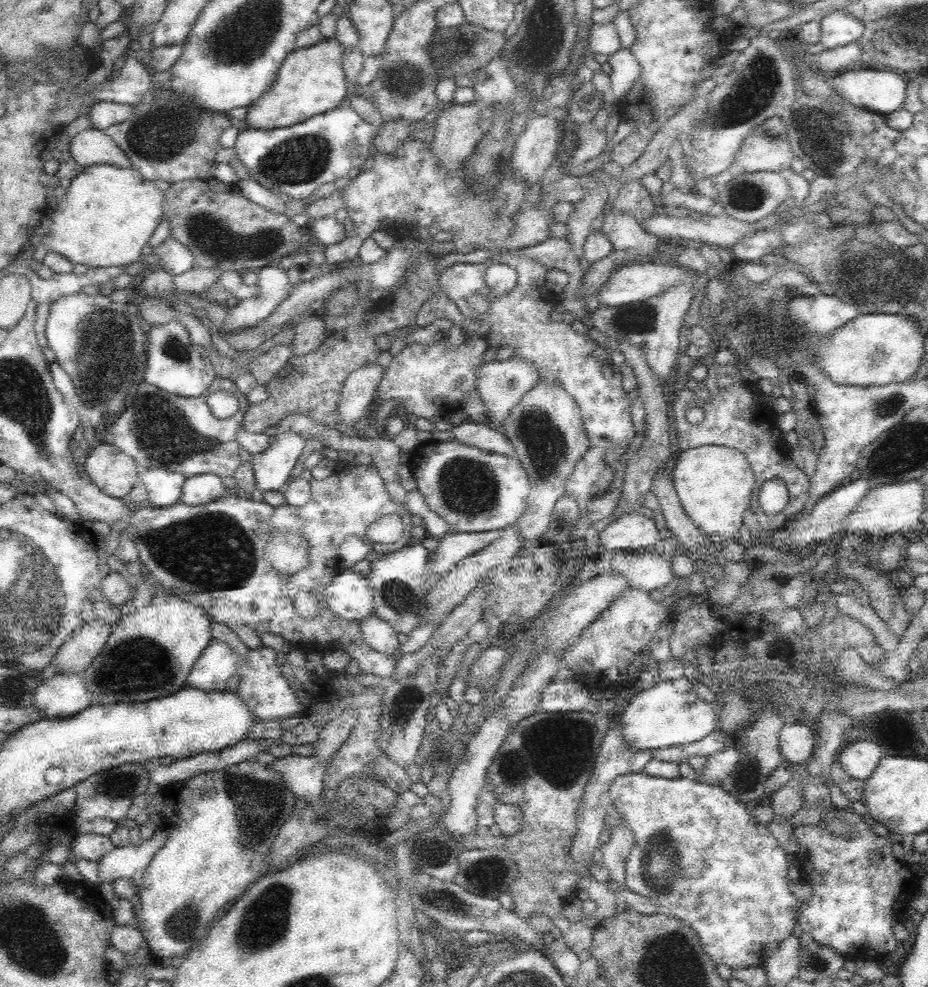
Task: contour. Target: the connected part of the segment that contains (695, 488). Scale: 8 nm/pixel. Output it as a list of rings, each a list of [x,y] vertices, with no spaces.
[[[704,445],[683,450],[673,468],[673,483],[685,514],[709,540],[719,548],[724,542],[737,540],[744,531],[744,512],[749,510],[754,473],[746,455],[735,448],[726,446]]]

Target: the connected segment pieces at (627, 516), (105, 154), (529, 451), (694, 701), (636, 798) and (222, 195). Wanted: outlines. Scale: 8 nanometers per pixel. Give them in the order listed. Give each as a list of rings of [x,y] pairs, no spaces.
[[[639,511],[624,513],[599,532],[599,543],[610,552],[625,550],[639,552],[660,539],[653,519]]]
[[[90,128],[80,131],[71,140],[69,151],[83,167],[97,164],[114,164],[122,168],[131,166],[126,153],[103,130]]]
[[[542,379],[510,409],[502,425],[529,478],[526,510],[517,523],[520,540],[536,540],[545,536],[556,501],[565,495],[566,481],[589,447],[581,409],[560,383]]]
[[[682,676],[660,682],[650,690],[642,690],[628,702],[624,712],[613,716],[619,720],[622,737],[629,748],[656,752],[658,748],[697,742],[717,728],[718,716],[714,712],[714,704],[702,702],[690,680]]]
[[[643,772],[627,773],[622,774],[612,782],[608,794],[616,803],[623,822],[630,827],[631,832],[634,834],[634,841],[636,841],[630,856],[626,859],[626,888],[642,896],[653,898],[663,906],[665,912],[687,922],[700,939],[704,952],[716,965],[726,964],[732,969],[764,965],[770,954],[774,954],[778,950],[780,942],[786,940],[792,934],[801,904],[801,901],[790,890],[792,881],[788,879],[788,867],[793,859],[784,852],[774,835],[767,829],[767,825],[758,823],[754,819],[752,812],[746,810],[746,804],[738,801],[738,799],[734,798],[734,795],[728,794],[720,785],[703,784],[701,781],[688,778],[670,779],[649,776],[648,774],[643,774]]]
[[[212,178],[178,181],[170,183],[170,187],[162,191],[162,198],[163,217],[170,221],[170,237],[190,249],[196,268],[234,270],[244,276],[264,266],[279,264],[283,257],[300,251],[307,241],[306,230],[294,224],[285,214],[274,213],[249,201],[237,182],[226,183]]]

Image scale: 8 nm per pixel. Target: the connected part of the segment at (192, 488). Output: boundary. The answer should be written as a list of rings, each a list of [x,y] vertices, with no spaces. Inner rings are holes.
[[[200,474],[185,480],[181,488],[181,501],[192,506],[208,504],[227,492],[229,489],[218,475]]]

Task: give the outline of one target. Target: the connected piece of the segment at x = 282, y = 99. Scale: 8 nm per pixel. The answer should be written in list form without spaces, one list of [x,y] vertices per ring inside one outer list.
[[[323,39],[308,48],[290,52],[278,69],[276,80],[256,102],[247,106],[248,128],[270,130],[294,126],[316,114],[332,110],[342,102],[347,92],[346,77],[342,68],[344,48],[336,41]]]

